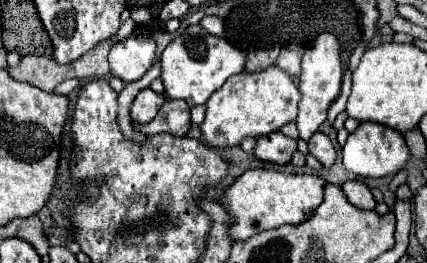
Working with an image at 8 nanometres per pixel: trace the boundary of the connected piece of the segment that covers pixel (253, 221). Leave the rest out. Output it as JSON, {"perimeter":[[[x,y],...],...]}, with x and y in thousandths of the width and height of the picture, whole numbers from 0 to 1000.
{"perimeter":[[[618,639],[571,654],[534,722],[525,722],[520,753],[520,776],[553,837],[553,852],[539,859],[539,897],[548,913],[571,913],[614,875],[721,837],[759,760],[759,707],[763,677],[740,662],[679,662]]]}

